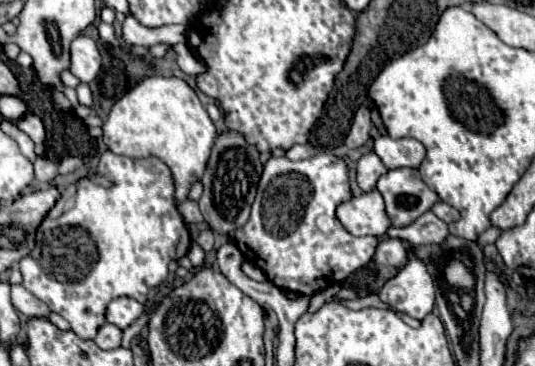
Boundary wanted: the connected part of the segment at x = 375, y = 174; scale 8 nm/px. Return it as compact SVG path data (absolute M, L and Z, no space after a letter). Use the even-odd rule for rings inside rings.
M367 153L357 161L357 185L361 191L373 191L377 179L387 173L387 167L375 153Z

